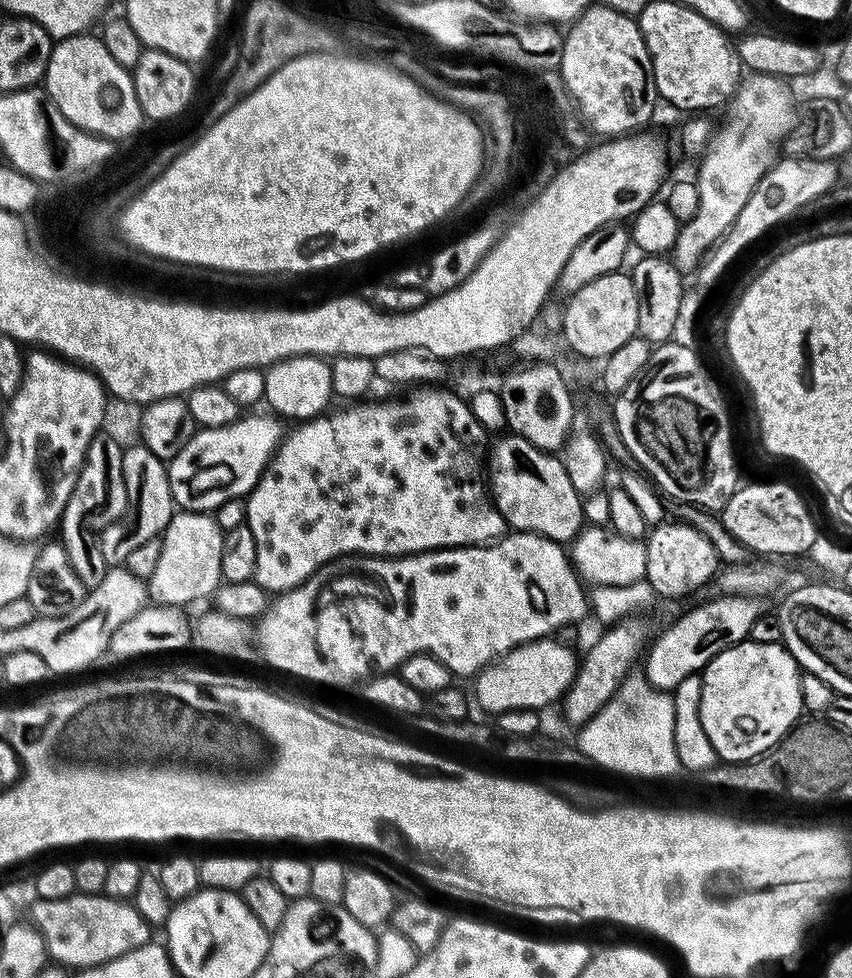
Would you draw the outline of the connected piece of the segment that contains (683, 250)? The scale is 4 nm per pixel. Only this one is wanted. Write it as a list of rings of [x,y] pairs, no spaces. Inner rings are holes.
[[[754,72],[745,75],[736,87],[736,93],[726,105],[724,120],[725,124],[715,129],[714,135],[699,161],[700,173],[694,176],[698,190],[698,210],[692,218],[680,229],[676,244],[670,253],[681,273],[699,269],[703,259],[712,251],[715,244],[719,242],[730,230],[730,226],[742,214],[742,206],[746,206],[746,198],[754,194],[754,186],[768,169],[778,160],[778,146],[783,145],[785,136],[796,124],[796,108],[794,107],[793,93],[789,85],[779,76],[767,76],[762,72]]]

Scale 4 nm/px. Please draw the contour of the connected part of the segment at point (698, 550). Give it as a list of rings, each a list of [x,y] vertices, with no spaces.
[[[665,522],[657,524],[647,533],[644,549],[646,550],[646,570],[644,579],[650,582],[657,597],[665,596],[668,600],[680,600],[708,583],[713,583],[722,561],[710,538],[700,533],[694,525],[685,522]]]

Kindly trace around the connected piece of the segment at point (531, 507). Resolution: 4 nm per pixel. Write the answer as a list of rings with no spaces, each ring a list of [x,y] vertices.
[[[504,434],[499,437],[500,441],[493,443],[490,448],[490,455],[486,461],[486,476],[490,481],[490,495],[496,502],[496,508],[504,516],[505,525],[516,532],[531,532],[533,536],[545,536],[547,540],[554,540],[557,544],[564,546],[579,537],[585,527],[584,501],[580,493],[576,492],[574,485],[570,482],[570,477],[564,469],[564,461],[559,455],[551,452],[543,452],[540,448],[535,448],[530,442],[523,440],[521,436],[515,434]]]

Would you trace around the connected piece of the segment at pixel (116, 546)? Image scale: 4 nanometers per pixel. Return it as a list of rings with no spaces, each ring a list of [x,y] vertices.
[[[139,442],[133,444],[133,448],[130,446],[124,448],[124,457],[122,458],[122,474],[128,495],[127,513],[100,535],[104,563],[108,566],[123,565],[124,559],[136,547],[142,546],[142,542],[150,542],[150,538],[160,536],[174,515],[167,463],[158,459],[143,444]]]

